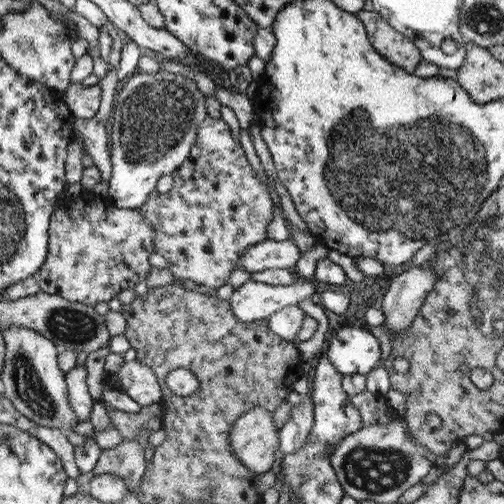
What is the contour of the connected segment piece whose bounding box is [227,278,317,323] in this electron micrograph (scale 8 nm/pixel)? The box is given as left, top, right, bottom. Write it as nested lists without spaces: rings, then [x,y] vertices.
[[[249,280],[236,289],[227,300],[235,318],[245,323],[265,319],[285,306],[315,294],[315,285],[310,280],[295,280],[287,286],[271,286]]]

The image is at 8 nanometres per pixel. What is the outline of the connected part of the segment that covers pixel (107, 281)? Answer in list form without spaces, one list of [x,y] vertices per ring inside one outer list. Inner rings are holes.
[[[74,200],[69,206],[57,204],[48,223],[47,254],[37,270],[41,292],[93,306],[97,302],[107,303],[125,288],[133,289],[137,282],[145,282],[151,267],[148,258],[153,252],[151,239],[155,232],[152,226],[143,220],[139,210],[119,208],[111,204],[103,206],[101,202],[93,202],[93,200]]]

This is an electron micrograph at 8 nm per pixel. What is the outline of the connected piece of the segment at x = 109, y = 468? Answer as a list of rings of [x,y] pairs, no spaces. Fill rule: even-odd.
[[[124,440],[115,447],[100,452],[91,474],[113,474],[121,478],[129,490],[133,490],[139,484],[146,468],[141,446],[137,441]]]

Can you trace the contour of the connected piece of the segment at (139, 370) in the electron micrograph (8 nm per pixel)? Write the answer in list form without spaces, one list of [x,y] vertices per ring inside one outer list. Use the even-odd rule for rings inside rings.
[[[137,359],[122,363],[109,381],[141,408],[160,401],[161,392],[155,374],[147,364]]]

